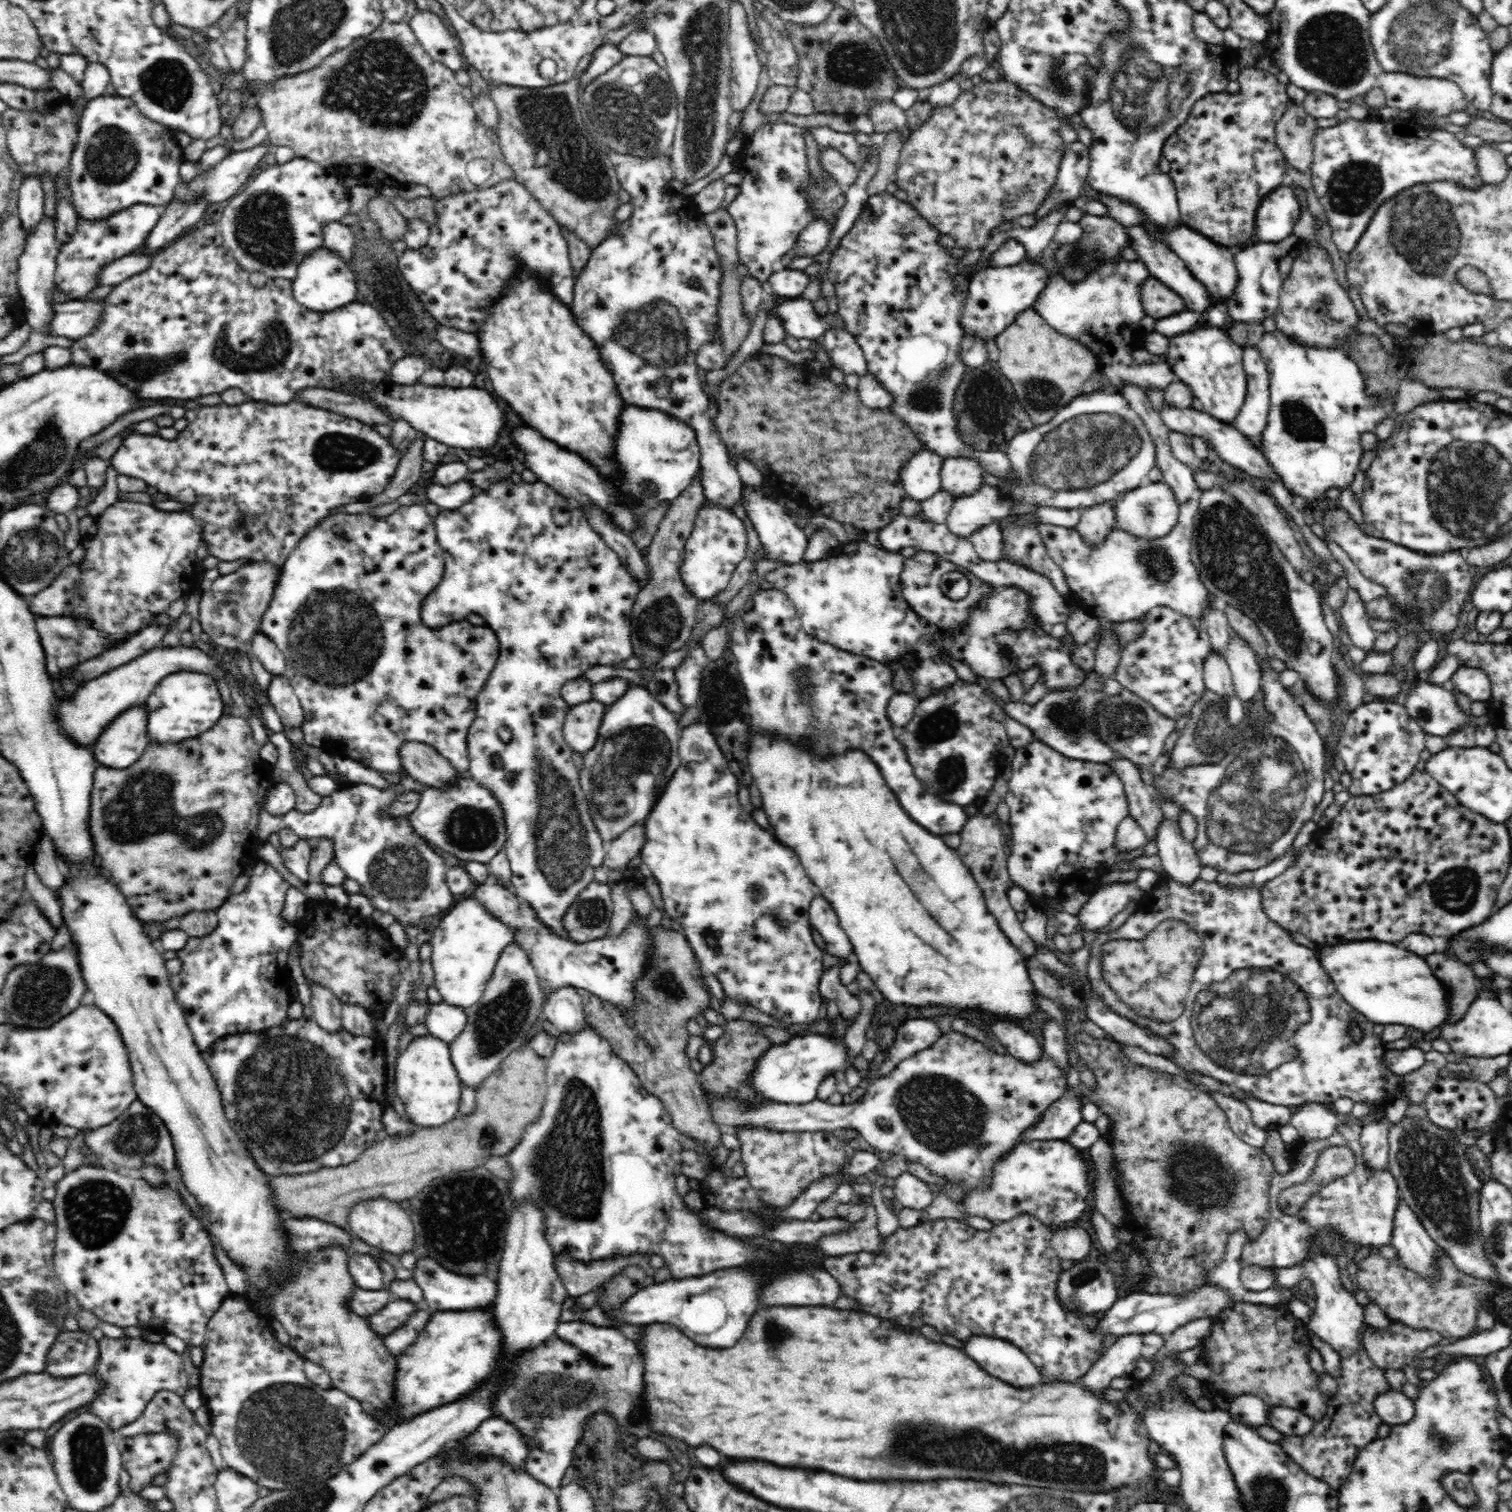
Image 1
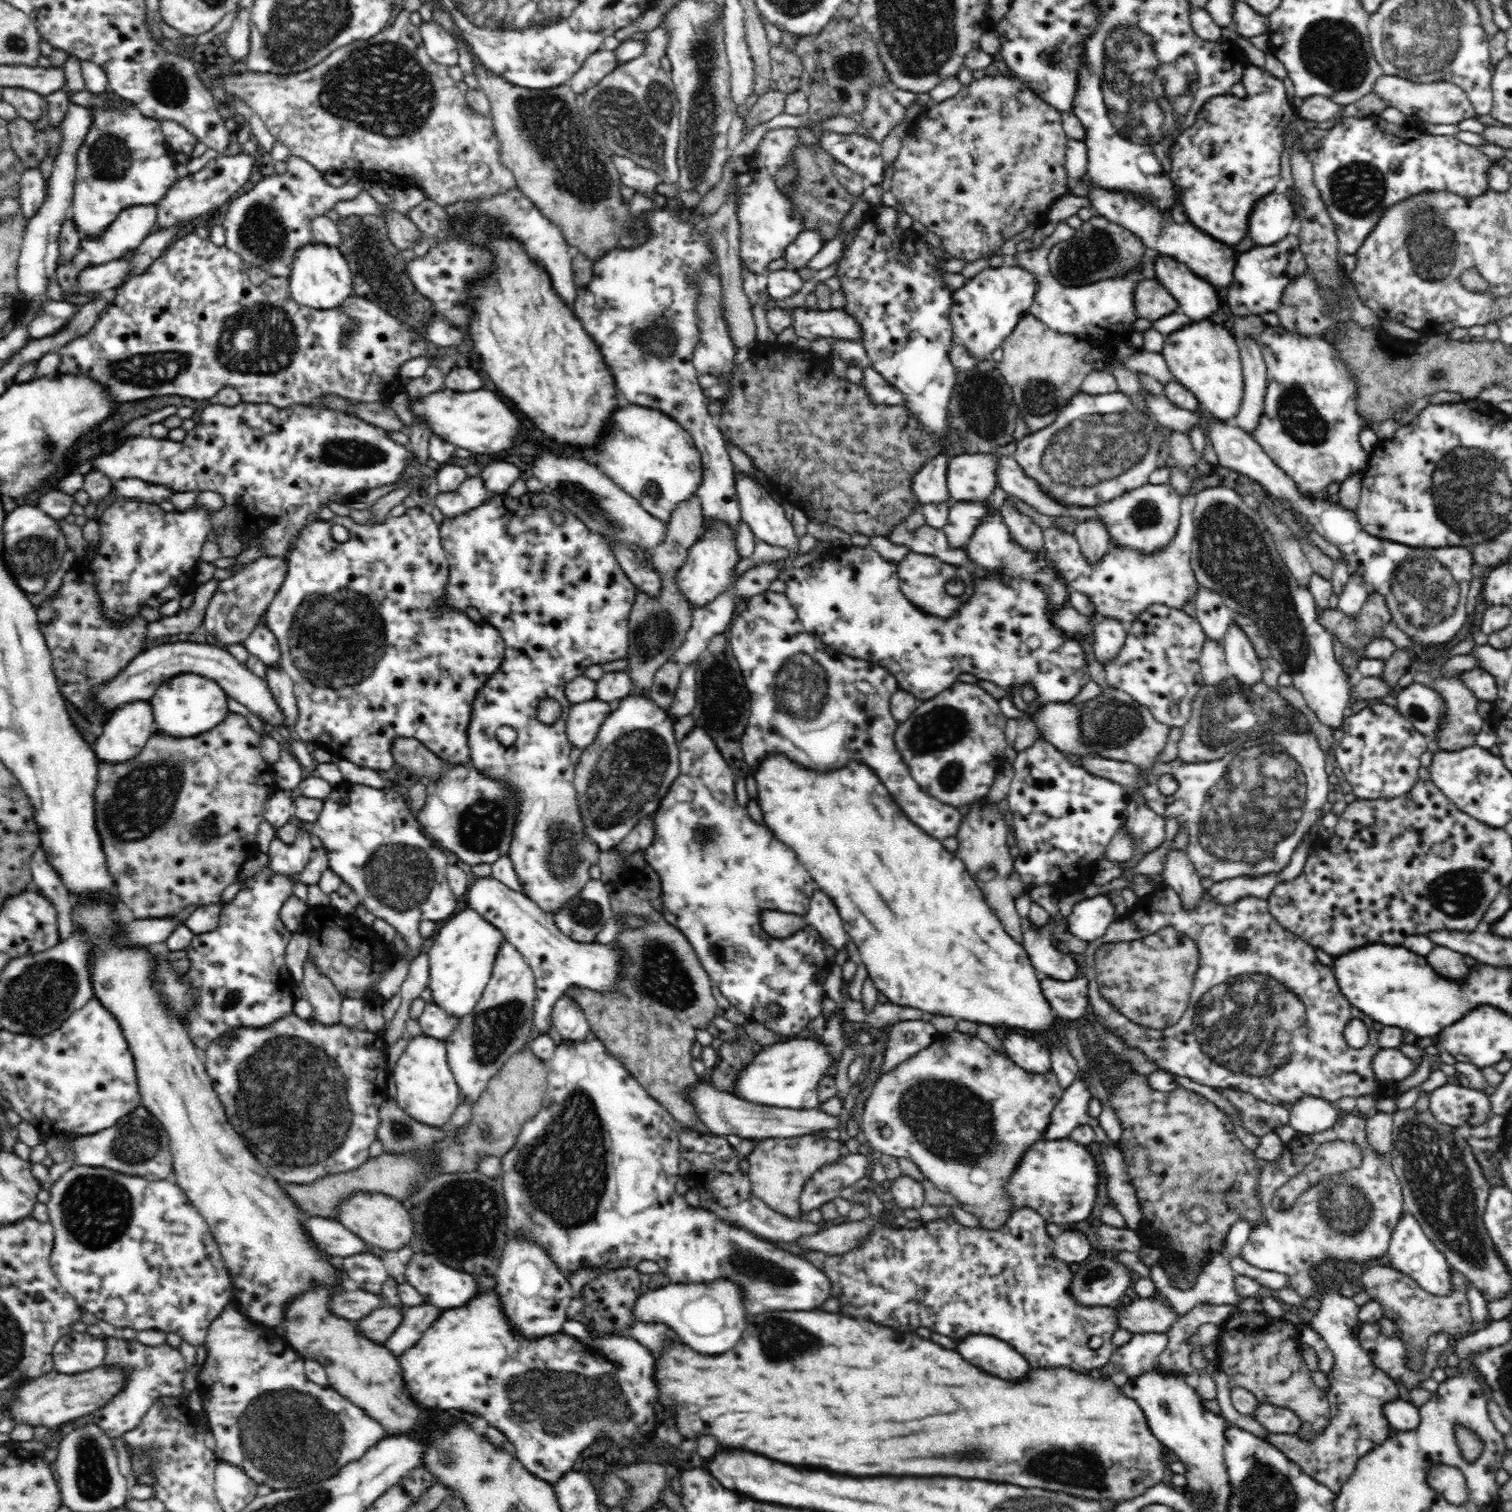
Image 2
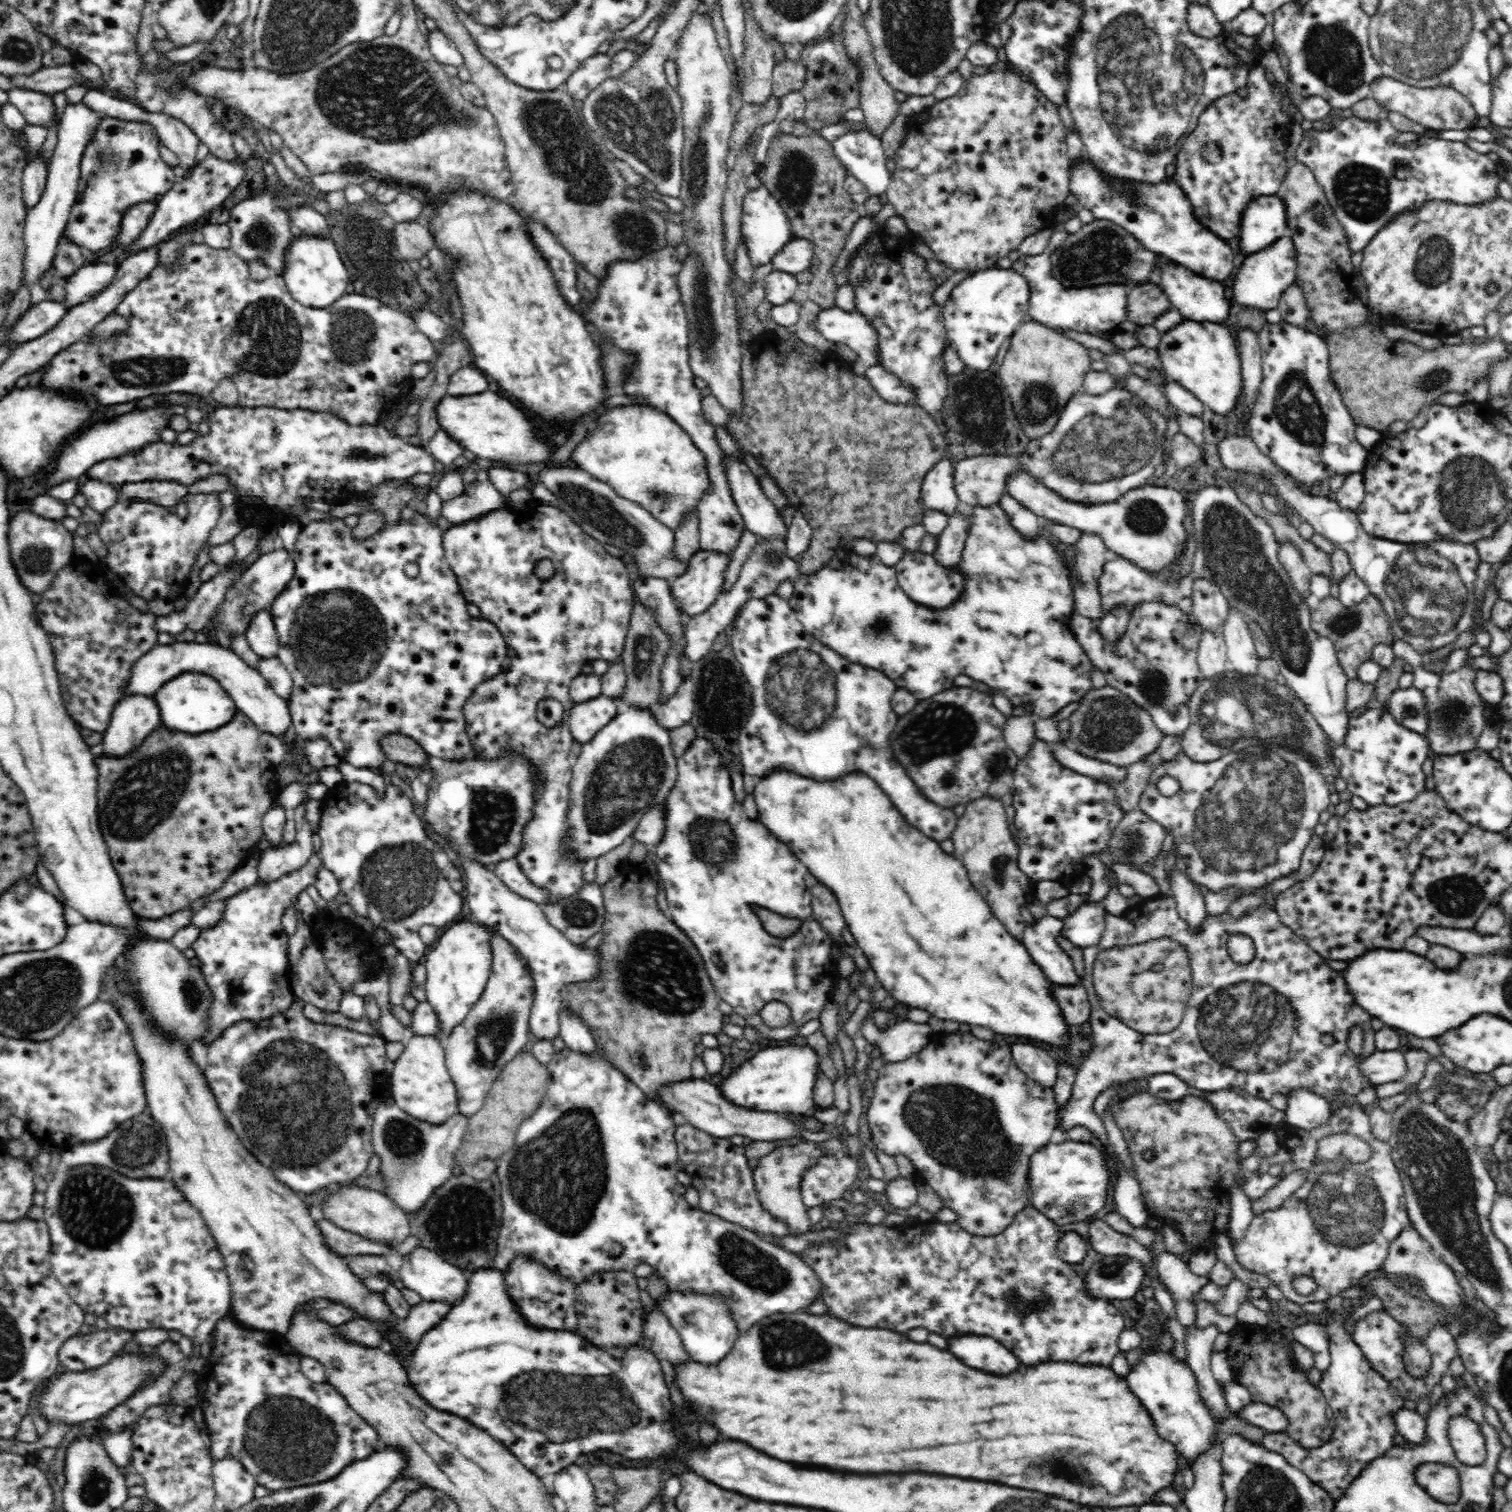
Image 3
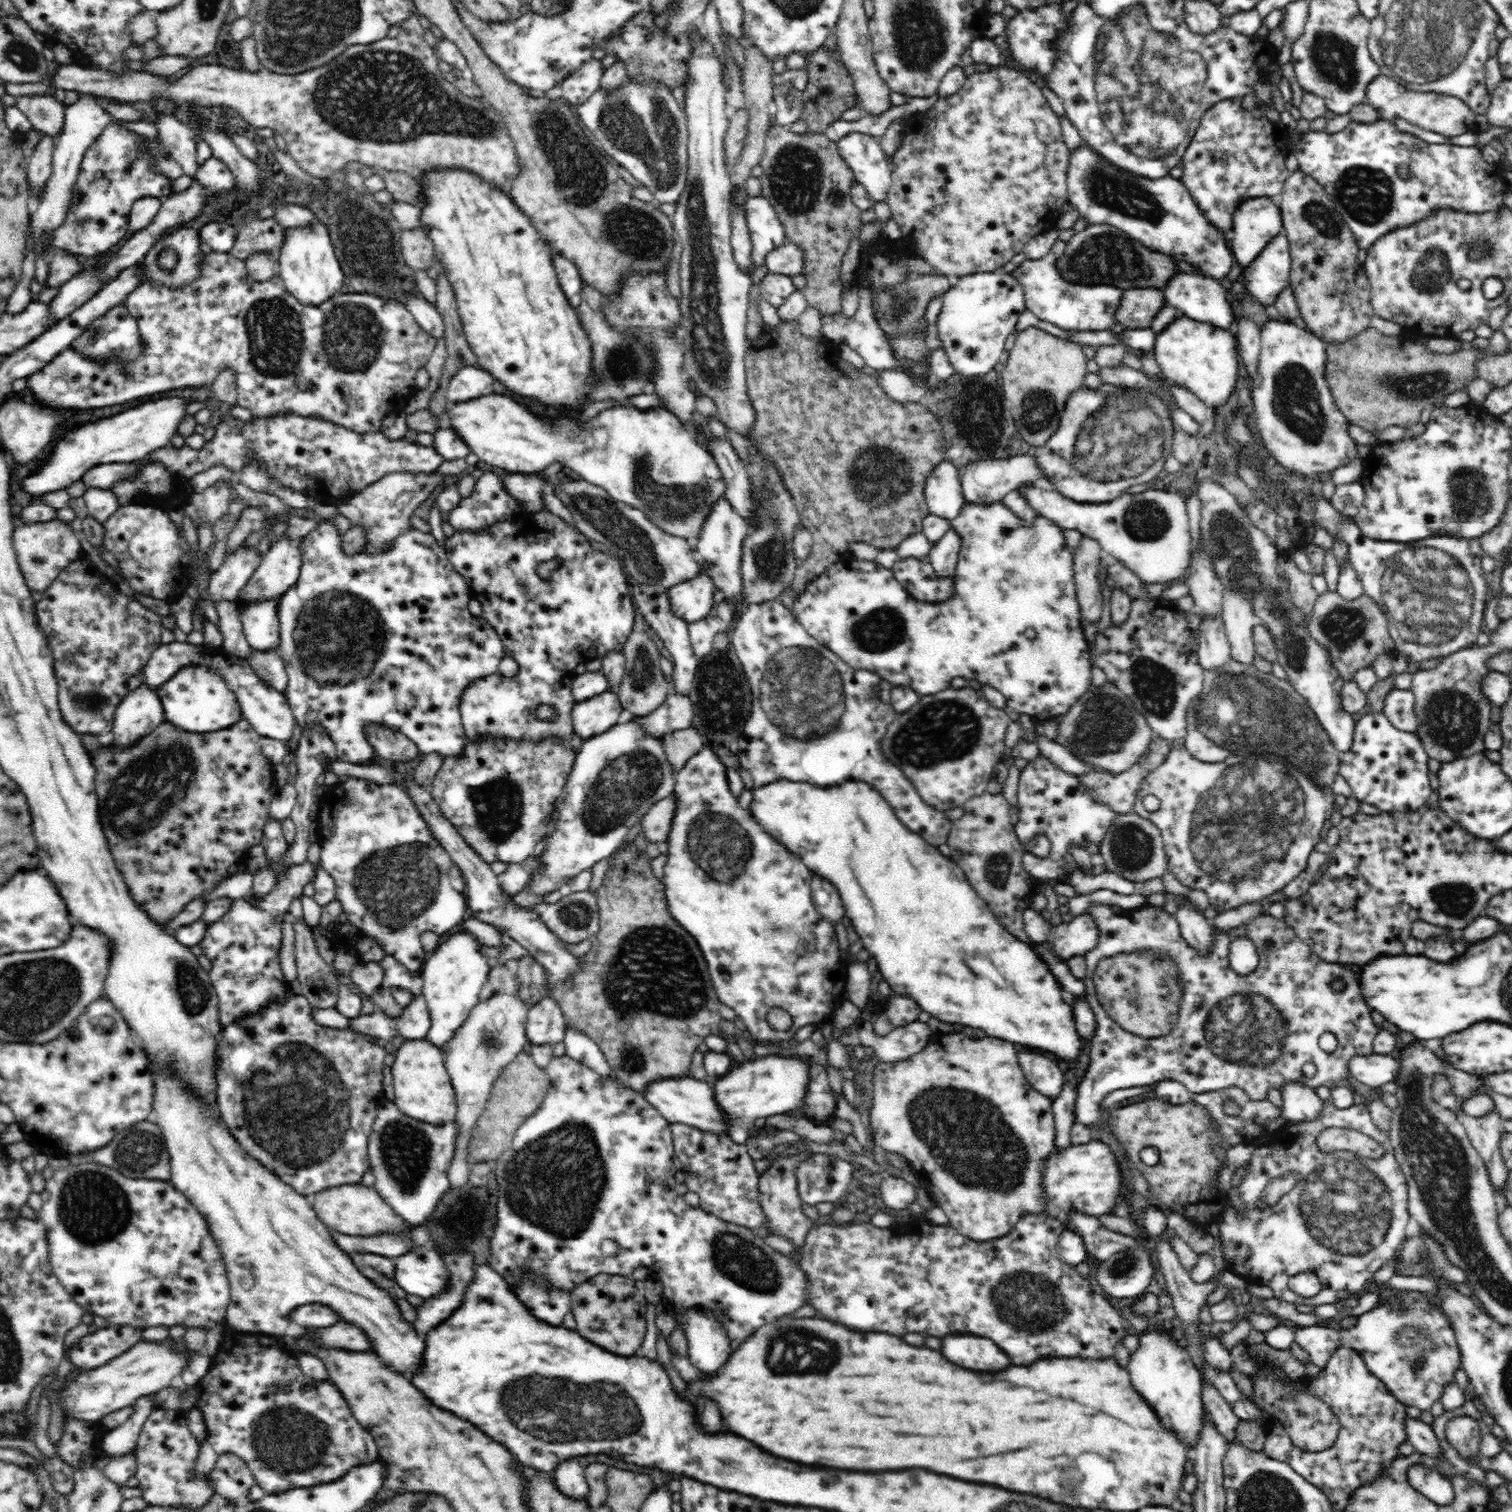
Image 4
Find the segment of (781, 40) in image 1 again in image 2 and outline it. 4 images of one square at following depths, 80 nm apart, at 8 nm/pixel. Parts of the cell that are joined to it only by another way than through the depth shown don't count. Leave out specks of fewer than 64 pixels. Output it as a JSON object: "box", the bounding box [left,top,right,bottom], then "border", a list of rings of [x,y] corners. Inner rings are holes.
{"box":[769,43,803,94],"border":[[[782,43],[781,45],[769,44],[772,69],[771,88],[787,94],[798,91],[800,76],[803,72],[800,57]]]}

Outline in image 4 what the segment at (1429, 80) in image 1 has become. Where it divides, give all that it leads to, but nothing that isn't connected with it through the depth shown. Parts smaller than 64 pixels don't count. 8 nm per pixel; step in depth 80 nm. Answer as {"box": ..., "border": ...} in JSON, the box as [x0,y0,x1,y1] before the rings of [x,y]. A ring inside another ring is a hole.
{"box":[1366,74,1476,139],"border":[[[1381,74],[1368,83],[1366,98],[1366,102],[1378,111],[1378,117],[1383,120],[1394,122],[1396,118],[1401,118],[1410,124],[1424,128],[1424,130],[1438,132],[1448,139],[1469,131],[1476,131],[1476,115],[1474,112],[1462,99],[1450,94],[1408,90],[1395,80]]]}

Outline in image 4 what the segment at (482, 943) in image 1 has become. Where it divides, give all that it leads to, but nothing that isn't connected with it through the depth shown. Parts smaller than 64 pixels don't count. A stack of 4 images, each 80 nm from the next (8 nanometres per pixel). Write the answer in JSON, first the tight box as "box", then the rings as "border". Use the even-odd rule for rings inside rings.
{"box":[420,934,490,1048],"border":[[[452,934],[446,944],[442,944],[420,970],[423,980],[422,995],[430,1011],[431,1027],[425,1039],[442,1048],[467,1019],[469,1012],[481,1000],[487,989],[490,966],[488,958],[480,954],[480,942],[471,934]]]}

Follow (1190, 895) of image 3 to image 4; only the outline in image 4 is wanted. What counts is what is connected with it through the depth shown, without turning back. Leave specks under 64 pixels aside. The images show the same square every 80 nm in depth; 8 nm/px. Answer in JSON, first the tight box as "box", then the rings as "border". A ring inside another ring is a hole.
{"box":[1175,903,1214,952],"border":[[[1194,903],[1191,904],[1178,908],[1175,914],[1180,935],[1192,948],[1198,949],[1199,952],[1208,952],[1214,940],[1213,926],[1208,918],[1197,911],[1199,908]]]}

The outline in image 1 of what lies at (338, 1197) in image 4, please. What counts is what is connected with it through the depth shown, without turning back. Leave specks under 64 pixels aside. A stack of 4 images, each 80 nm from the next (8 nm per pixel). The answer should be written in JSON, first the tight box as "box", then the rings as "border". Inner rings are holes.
{"box":[349,1199,418,1255],"border":[[[368,1199],[366,1202],[356,1204],[352,1208],[349,1223],[351,1232],[370,1246],[376,1246],[390,1254],[402,1255],[404,1252],[418,1252],[414,1244],[414,1224],[410,1216],[393,1200]]]}

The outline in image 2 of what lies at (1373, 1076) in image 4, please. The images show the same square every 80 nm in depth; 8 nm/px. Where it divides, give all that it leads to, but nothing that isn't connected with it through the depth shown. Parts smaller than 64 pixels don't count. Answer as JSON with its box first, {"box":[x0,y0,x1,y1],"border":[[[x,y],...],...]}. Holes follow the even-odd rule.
{"box":[1372,1048,1414,1080],"border":[[[1382,1048],[1374,1056],[1372,1071],[1380,1080],[1402,1080],[1413,1074],[1414,1066],[1414,1061],[1399,1048]]]}

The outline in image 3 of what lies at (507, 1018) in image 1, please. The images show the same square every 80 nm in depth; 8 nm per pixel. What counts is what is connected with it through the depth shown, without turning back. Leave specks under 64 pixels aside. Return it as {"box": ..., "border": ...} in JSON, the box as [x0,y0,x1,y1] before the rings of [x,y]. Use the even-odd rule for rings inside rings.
{"box":[437,932,534,1113],"border":[[[494,932],[493,965],[482,996],[468,1016],[448,1035],[437,1036],[445,1050],[448,1073],[457,1090],[460,1112],[476,1113],[503,1066],[520,1053],[528,1042],[529,1020],[534,1000],[534,980],[524,957],[501,935]]]}

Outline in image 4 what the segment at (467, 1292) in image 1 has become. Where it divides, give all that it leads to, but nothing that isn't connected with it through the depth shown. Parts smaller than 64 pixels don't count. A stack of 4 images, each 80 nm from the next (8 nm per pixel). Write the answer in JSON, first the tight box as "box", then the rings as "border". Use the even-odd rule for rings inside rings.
{"box":[396,1246,450,1298],"border":[[[428,1246],[413,1247],[396,1257],[396,1284],[406,1293],[420,1298],[434,1298],[450,1284],[450,1271],[439,1252]]]}

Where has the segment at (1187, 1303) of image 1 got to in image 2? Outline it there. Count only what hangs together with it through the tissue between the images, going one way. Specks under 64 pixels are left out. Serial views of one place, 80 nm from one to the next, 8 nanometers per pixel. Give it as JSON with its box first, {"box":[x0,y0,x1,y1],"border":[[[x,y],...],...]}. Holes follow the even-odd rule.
{"box":[1116,1295,1180,1334],"border":[[[1154,1295],[1150,1298],[1136,1296],[1129,1305],[1116,1307],[1116,1310],[1118,1329],[1125,1328],[1132,1334],[1167,1334],[1170,1325],[1180,1318],[1168,1299]]]}

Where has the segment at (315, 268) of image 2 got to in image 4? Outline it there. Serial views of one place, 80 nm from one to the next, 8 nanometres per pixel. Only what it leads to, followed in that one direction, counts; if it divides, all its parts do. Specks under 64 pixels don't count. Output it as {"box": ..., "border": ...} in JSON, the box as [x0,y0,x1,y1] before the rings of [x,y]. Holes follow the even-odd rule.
{"box":[277,221,344,306],"border":[[[320,221],[308,226],[289,228],[277,259],[279,260],[277,277],[302,304],[318,306],[330,300],[344,284],[344,271],[336,258],[328,229]]]}

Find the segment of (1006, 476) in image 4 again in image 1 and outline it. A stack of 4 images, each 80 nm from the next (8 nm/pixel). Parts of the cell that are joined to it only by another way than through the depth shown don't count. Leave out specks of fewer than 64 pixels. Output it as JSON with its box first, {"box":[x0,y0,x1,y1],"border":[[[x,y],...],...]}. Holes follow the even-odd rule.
{"box":[940,458,984,497],"border":[[[946,458],[943,460],[940,478],[942,488],[956,497],[971,493],[984,482],[984,469],[976,460],[965,458]]]}

